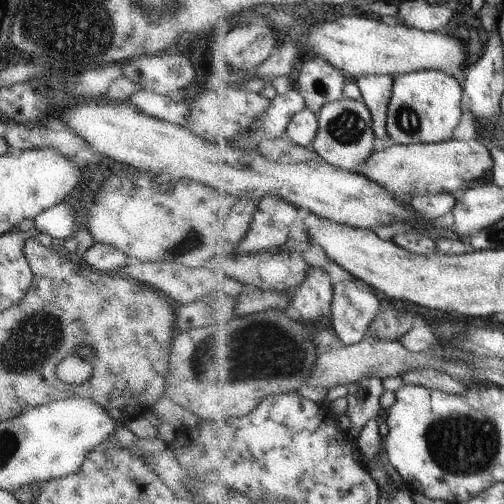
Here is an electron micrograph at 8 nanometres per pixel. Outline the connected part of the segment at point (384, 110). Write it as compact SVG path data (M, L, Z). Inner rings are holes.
M366 75L357 82L363 90L365 103L373 112L375 133L382 140L391 138L388 119L395 78L390 75Z

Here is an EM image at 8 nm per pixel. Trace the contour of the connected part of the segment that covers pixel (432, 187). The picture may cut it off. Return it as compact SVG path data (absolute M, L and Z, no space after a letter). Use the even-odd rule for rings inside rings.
M453 138L442 143L395 143L375 152L367 164L365 173L377 183L389 188L399 199L406 194L413 197L427 194L454 193L468 187L485 176L495 166L495 159L484 142L477 139Z

